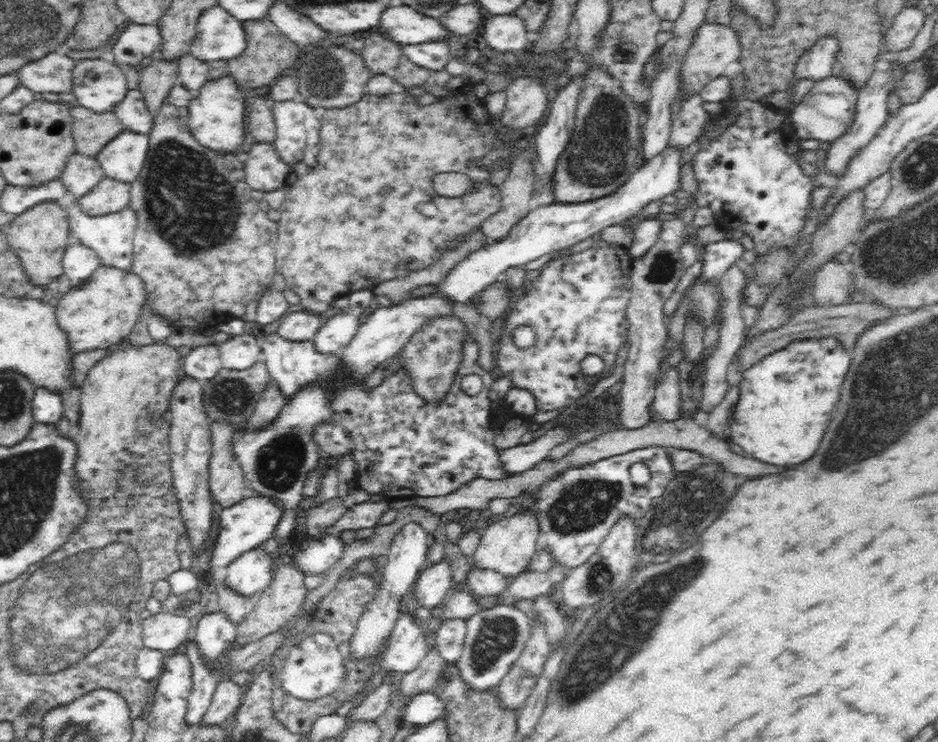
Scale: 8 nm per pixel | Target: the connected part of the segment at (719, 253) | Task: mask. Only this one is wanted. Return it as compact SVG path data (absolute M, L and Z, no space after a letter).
M725 238L708 243L704 249L701 276L716 284L719 284L724 270L732 266L744 254L744 248L738 240L726 240Z

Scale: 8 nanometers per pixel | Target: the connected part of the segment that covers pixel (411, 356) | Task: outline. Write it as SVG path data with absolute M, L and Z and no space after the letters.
M454 313L442 318L435 318L430 324L424 325L404 345L401 350L400 365L403 364L413 380L414 390L426 400L440 400L450 388L458 362L461 361L462 334L469 331Z

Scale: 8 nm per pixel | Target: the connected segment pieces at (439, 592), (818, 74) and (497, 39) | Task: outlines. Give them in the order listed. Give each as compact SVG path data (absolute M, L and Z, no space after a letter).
M446 560L435 565L425 565L412 587L413 605L426 609L440 609L452 591L452 582L451 564Z
M822 36L816 44L804 50L795 68L795 80L810 79L820 81L833 77L834 66L837 64L838 39L836 36Z
M516 14L488 15L484 26L484 40L488 46L500 52L523 51L527 45L524 37L527 31L524 21Z

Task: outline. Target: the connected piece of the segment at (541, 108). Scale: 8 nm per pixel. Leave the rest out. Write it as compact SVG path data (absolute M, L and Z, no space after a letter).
M534 77L515 79L506 91L506 108L501 124L514 132L532 131L546 112L551 98L545 94L543 82Z

